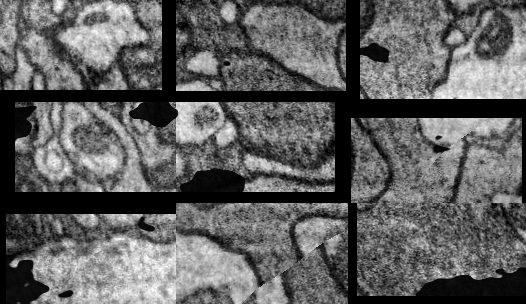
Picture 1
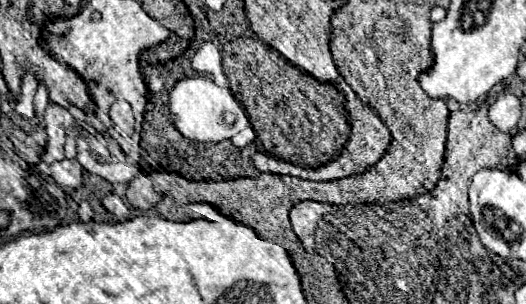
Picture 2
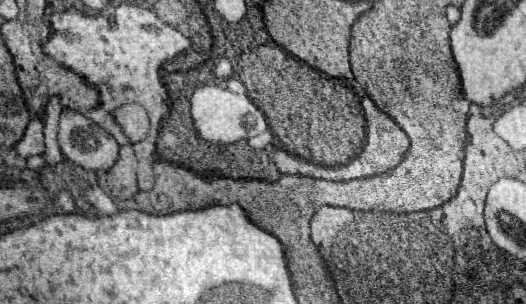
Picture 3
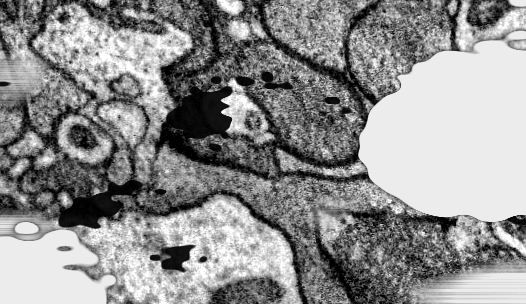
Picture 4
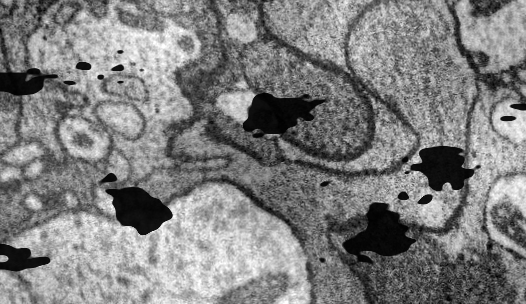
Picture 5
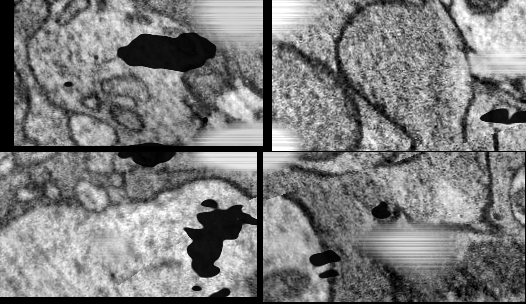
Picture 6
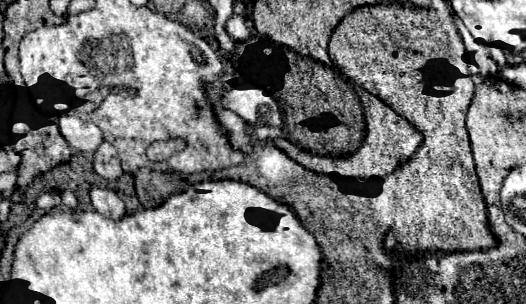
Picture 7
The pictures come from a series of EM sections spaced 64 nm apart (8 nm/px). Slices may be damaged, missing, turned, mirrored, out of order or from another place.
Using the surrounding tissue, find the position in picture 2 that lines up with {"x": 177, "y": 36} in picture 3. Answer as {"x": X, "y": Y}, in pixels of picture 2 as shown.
{"x": 161, "y": 26}

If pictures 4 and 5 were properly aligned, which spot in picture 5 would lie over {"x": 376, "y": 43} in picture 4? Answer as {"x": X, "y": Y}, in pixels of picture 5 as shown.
{"x": 377, "y": 41}

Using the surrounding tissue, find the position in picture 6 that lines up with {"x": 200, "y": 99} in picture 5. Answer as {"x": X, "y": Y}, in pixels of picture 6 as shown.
{"x": 197, "y": 100}

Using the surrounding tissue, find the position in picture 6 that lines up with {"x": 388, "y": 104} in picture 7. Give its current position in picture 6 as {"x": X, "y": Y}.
{"x": 386, "y": 110}

